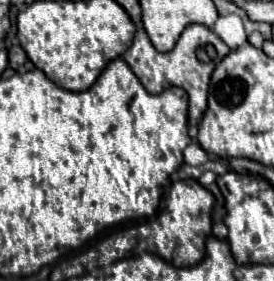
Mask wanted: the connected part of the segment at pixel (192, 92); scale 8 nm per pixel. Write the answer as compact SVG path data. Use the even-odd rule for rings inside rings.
M189 24L183 34L179 36L177 44L173 50L169 52L159 52L153 48L147 32L143 28L137 30L135 38L133 38L133 44L125 50L123 54L123 60L129 64L129 68L133 70L133 74L139 78L139 82L145 86L147 92L151 94L159 94L163 92L165 88L169 86L179 86L183 88L187 94L189 94L189 122L191 124L197 124L201 114L205 112L207 108L207 90L209 90L209 78L211 78L211 72L215 68L215 64L229 52L229 46L217 38L205 24ZM211 44L215 48L215 58L203 62L199 52L205 50L205 46Z

